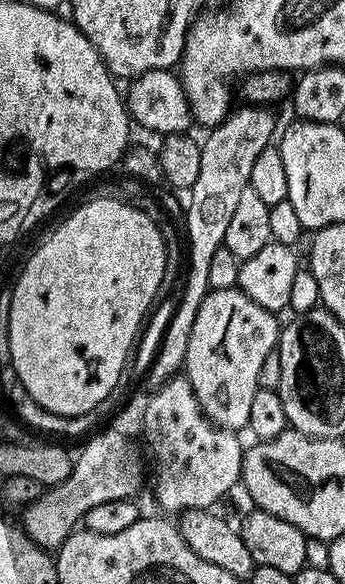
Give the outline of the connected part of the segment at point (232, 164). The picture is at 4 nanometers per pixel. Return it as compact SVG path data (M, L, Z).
M237 107L230 112L229 116L225 118L225 121L222 125L212 126L208 130L209 138L206 141L202 140L200 142L201 154L199 155L199 175L195 179L195 183L192 187L190 187L187 191L187 197L189 197L189 210L185 213L185 229L183 225L183 233L189 236L189 245L187 241L187 276L183 281L183 288L179 293L179 300L177 302L177 309L171 315L171 319L167 323L167 331L163 335L163 339L161 340L161 346L157 349L157 358L152 361L152 365L155 368L159 369L161 373L163 373L163 380L167 381L170 377L174 376L184 366L185 364L185 356L187 355L187 343L191 343L191 327L195 327L195 315L199 311L199 307L203 303L203 299L205 298L206 293L210 292L209 288L209 280L207 279L207 271L209 270L211 264L211 258L215 256L215 251L219 251L222 249L225 243L225 236L227 235L227 226L231 223L231 219L233 218L233 214L235 212L235 207L237 206L237 202L241 196L243 196L243 191L247 191L249 189L249 180L251 179L251 166L255 164L255 159L259 159L259 155L263 152L264 149L270 148L271 142L269 141L275 134L278 132L277 129L277 121L273 118L274 110L269 107Z

